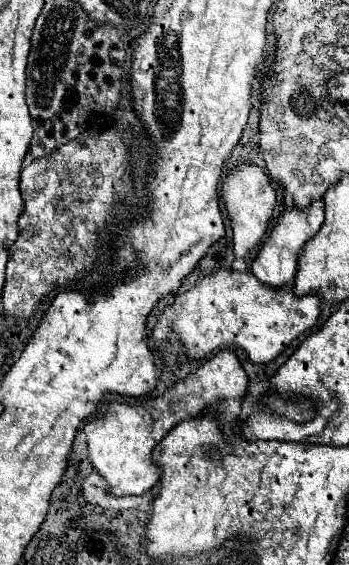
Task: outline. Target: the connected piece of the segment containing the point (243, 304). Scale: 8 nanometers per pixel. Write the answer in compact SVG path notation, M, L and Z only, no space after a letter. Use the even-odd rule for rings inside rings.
M219 270L212 276L201 279L188 292L180 294L178 300L160 314L152 330L152 338L156 344L162 344L176 334L176 338L184 346L188 360L202 360L218 350L224 350L226 346L236 346L244 350L254 364L266 364L272 362L294 338L310 330L316 324L318 314L320 314L320 298L296 298L290 288L268 290L268 286L260 286L260 282L250 272Z

